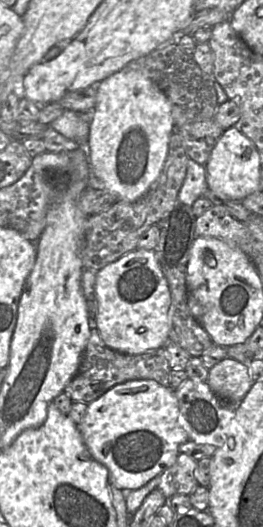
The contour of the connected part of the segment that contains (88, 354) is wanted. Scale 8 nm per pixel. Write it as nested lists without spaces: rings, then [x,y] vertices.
[[[91,322],[91,334],[83,352],[80,365],[75,375],[65,385],[63,391],[72,401],[90,403],[111,387],[130,380],[151,379],[163,386],[169,387],[170,370],[171,367],[169,366],[165,347],[156,348],[137,355],[118,352],[105,344],[94,322]]]

